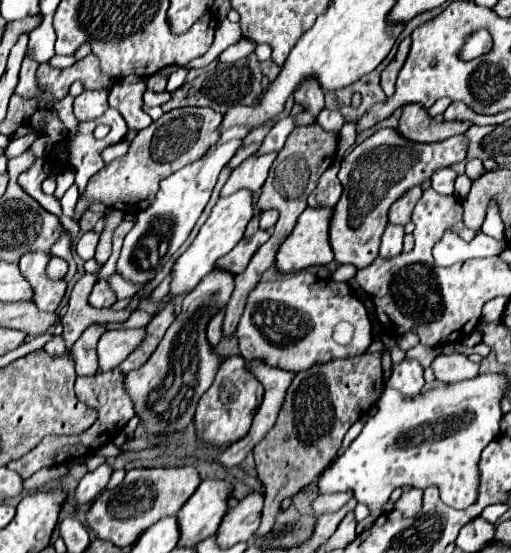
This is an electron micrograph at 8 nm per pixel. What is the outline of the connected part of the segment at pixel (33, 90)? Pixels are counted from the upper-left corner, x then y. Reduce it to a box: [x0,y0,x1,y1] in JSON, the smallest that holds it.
[16,56,44,98]

